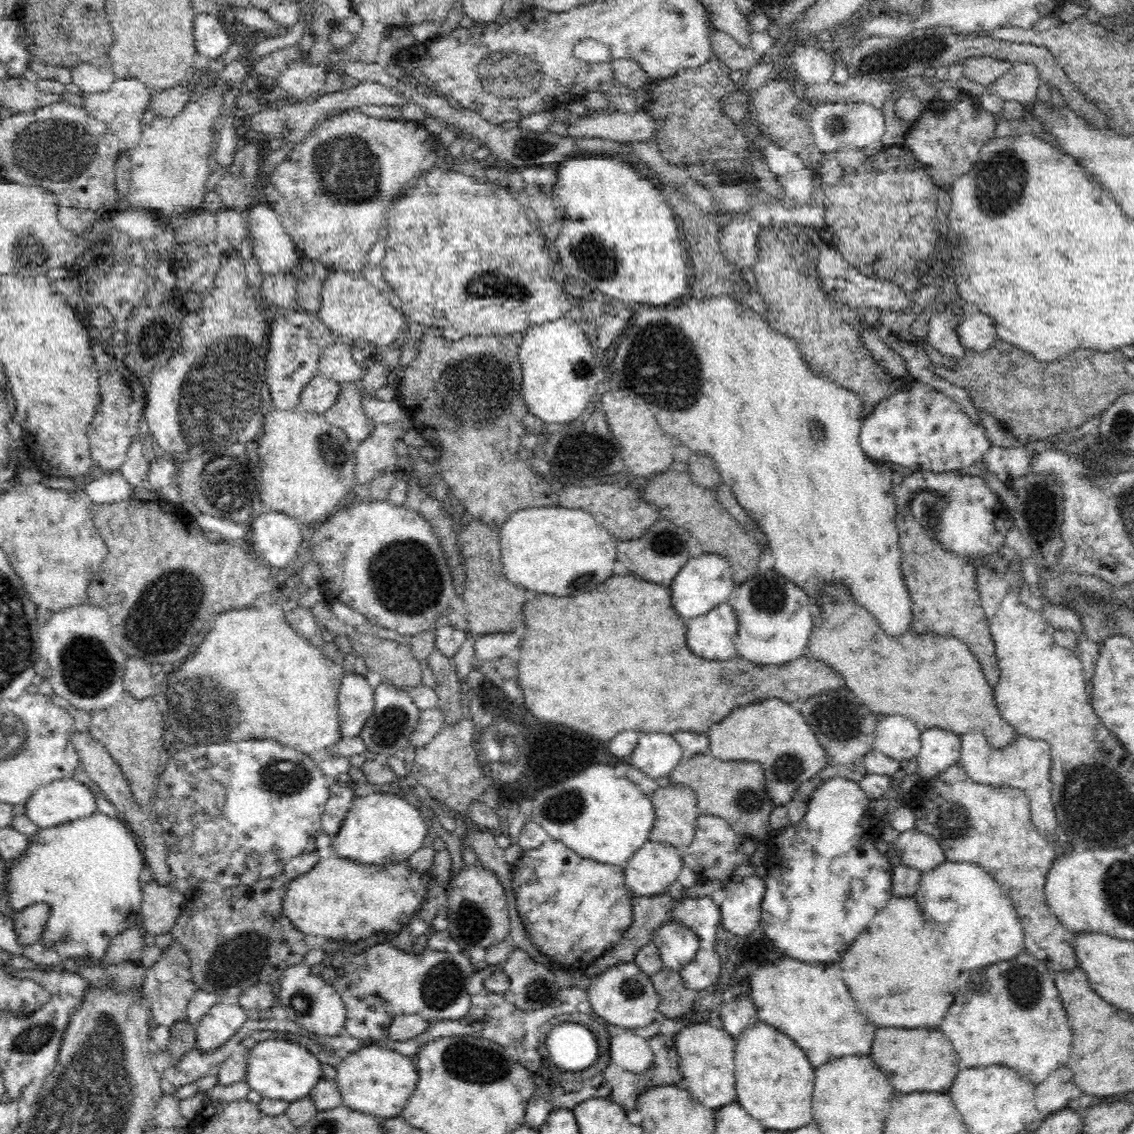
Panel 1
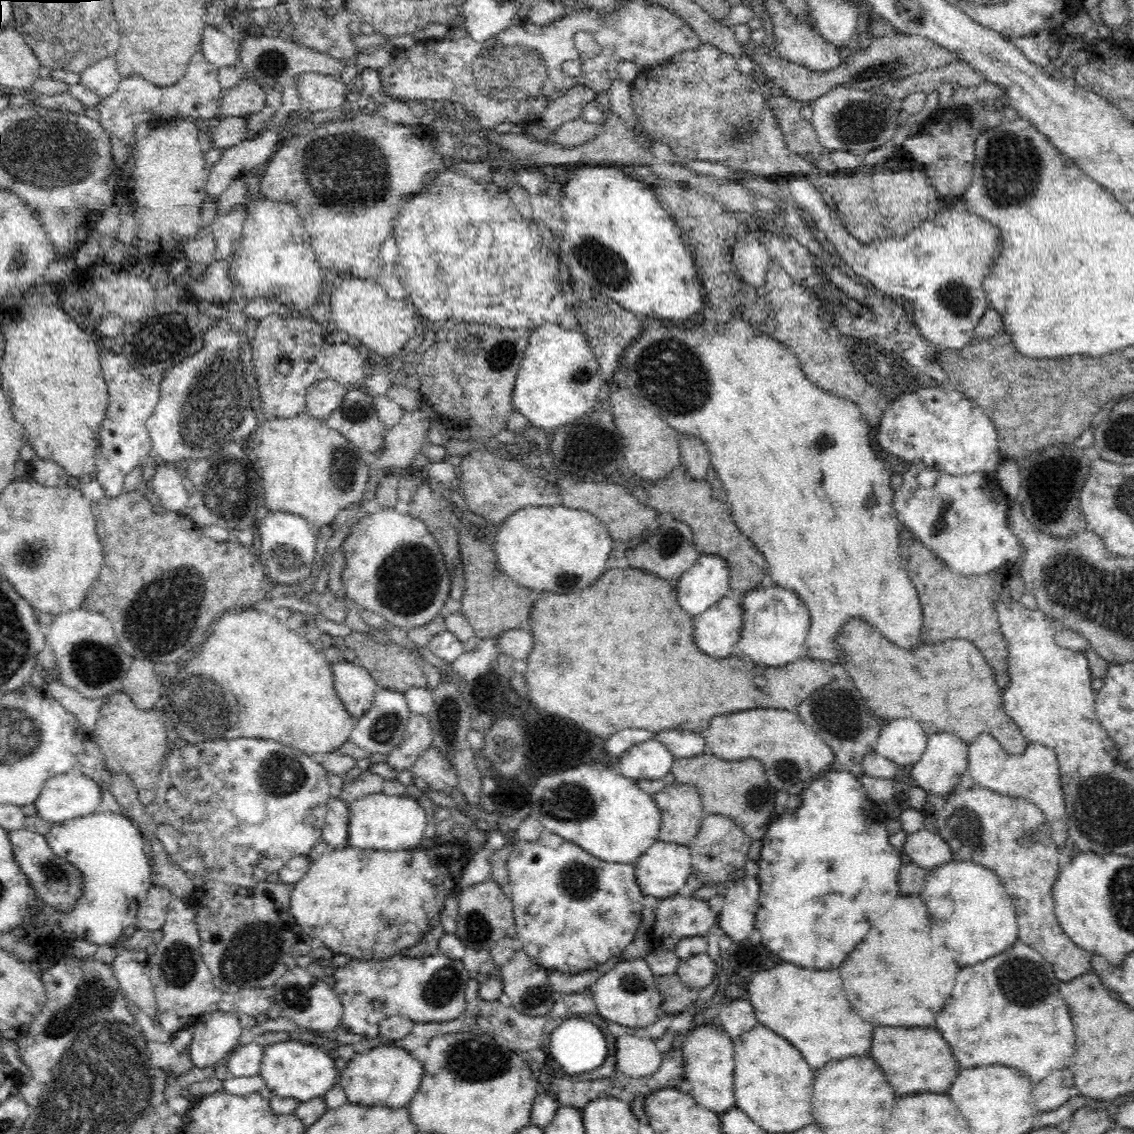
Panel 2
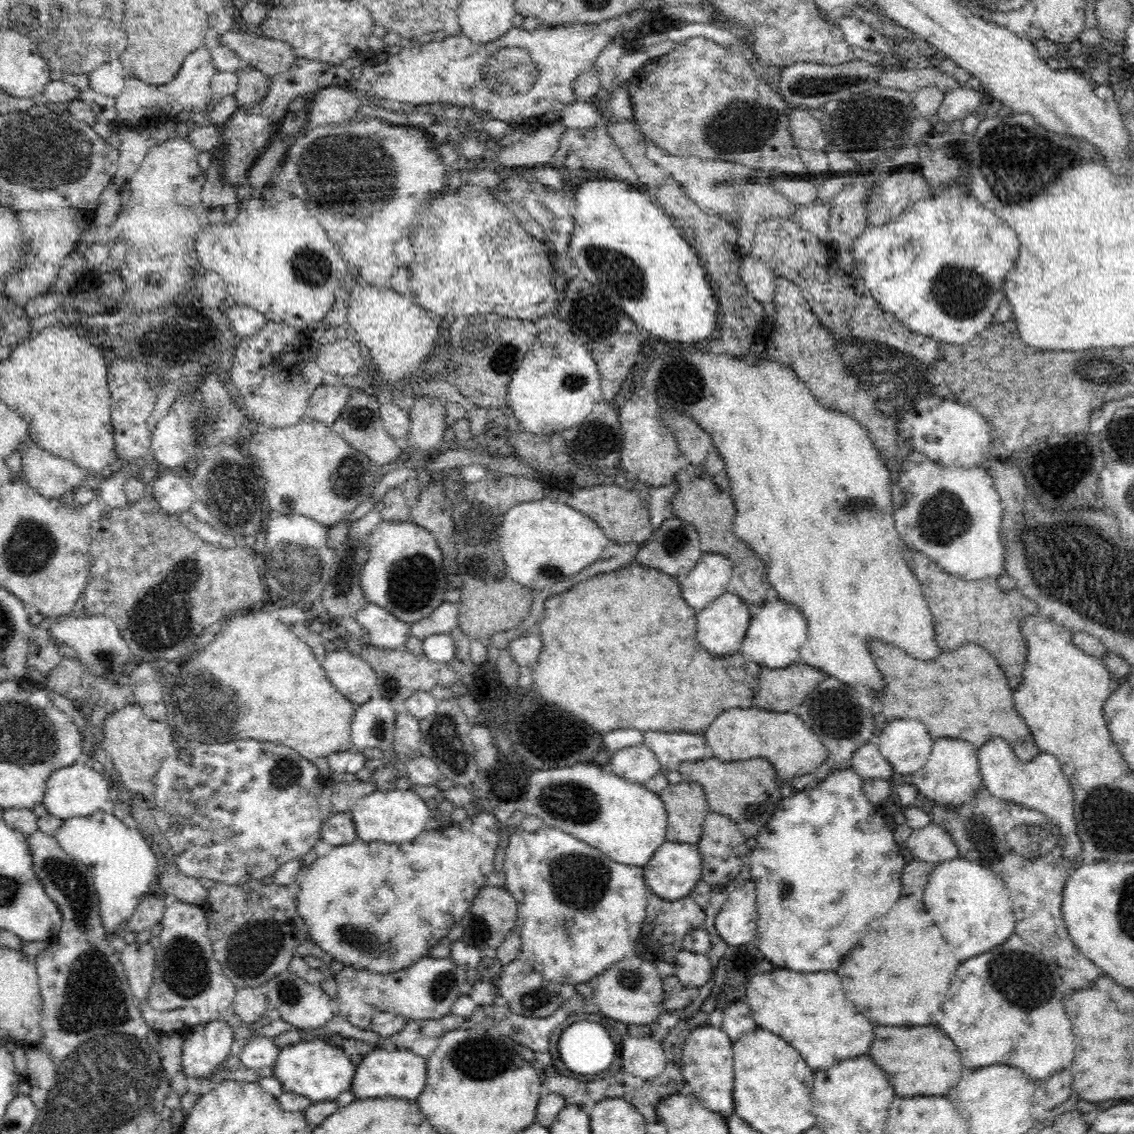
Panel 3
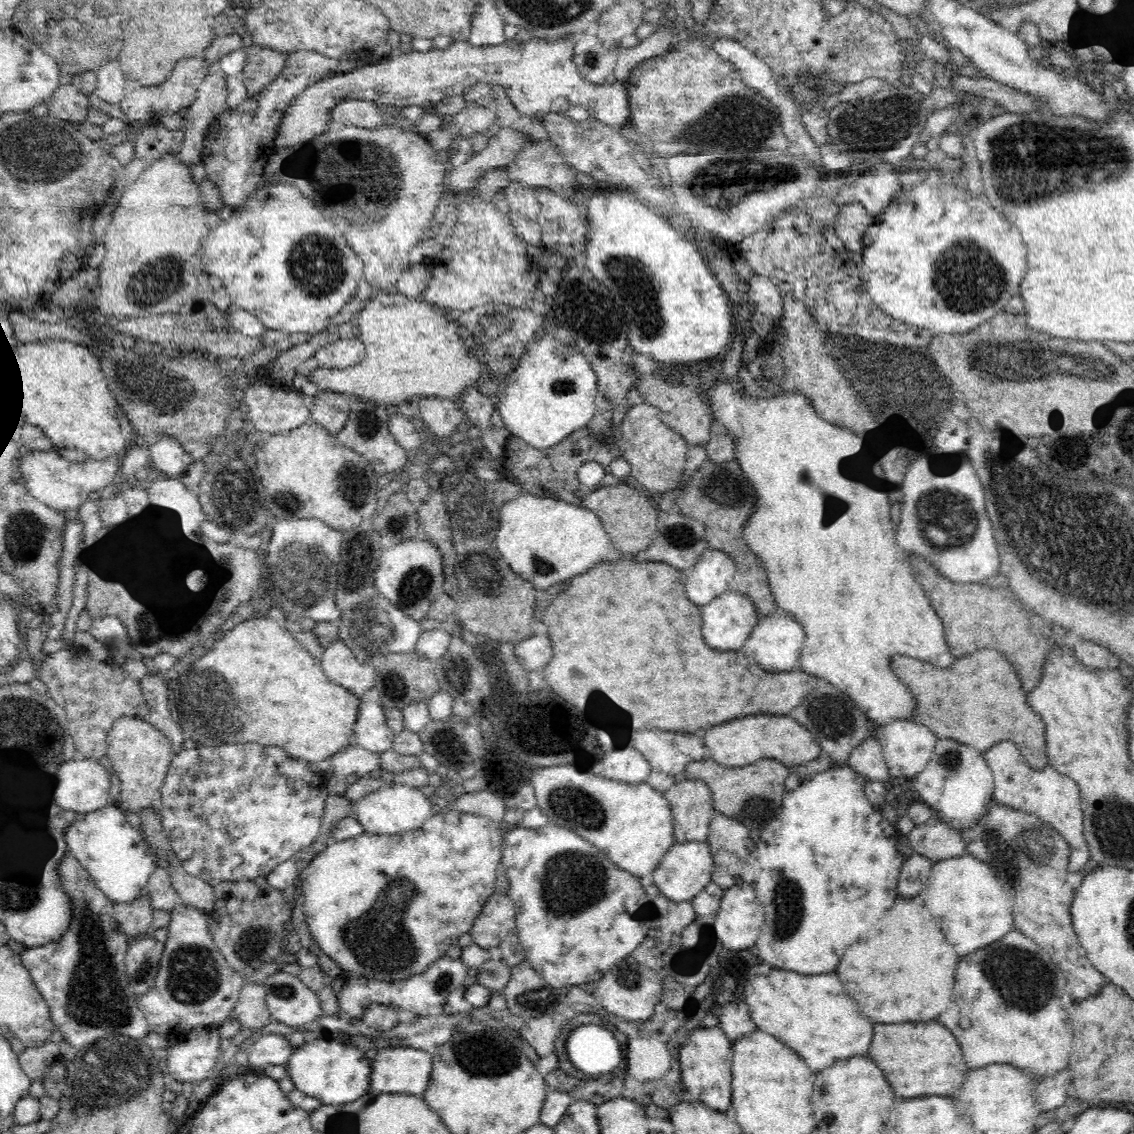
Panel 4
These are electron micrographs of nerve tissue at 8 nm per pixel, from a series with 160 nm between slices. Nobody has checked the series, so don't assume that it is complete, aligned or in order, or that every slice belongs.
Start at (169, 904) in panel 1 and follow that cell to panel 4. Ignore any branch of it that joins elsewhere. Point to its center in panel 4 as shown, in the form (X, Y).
(134, 918)

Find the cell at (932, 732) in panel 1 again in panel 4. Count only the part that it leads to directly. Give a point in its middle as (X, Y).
(958, 784)

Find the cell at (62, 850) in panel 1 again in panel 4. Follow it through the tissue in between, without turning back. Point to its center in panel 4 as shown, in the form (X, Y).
(114, 850)

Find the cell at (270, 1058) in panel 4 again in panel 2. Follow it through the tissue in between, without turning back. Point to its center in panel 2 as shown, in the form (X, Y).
(246, 1062)

